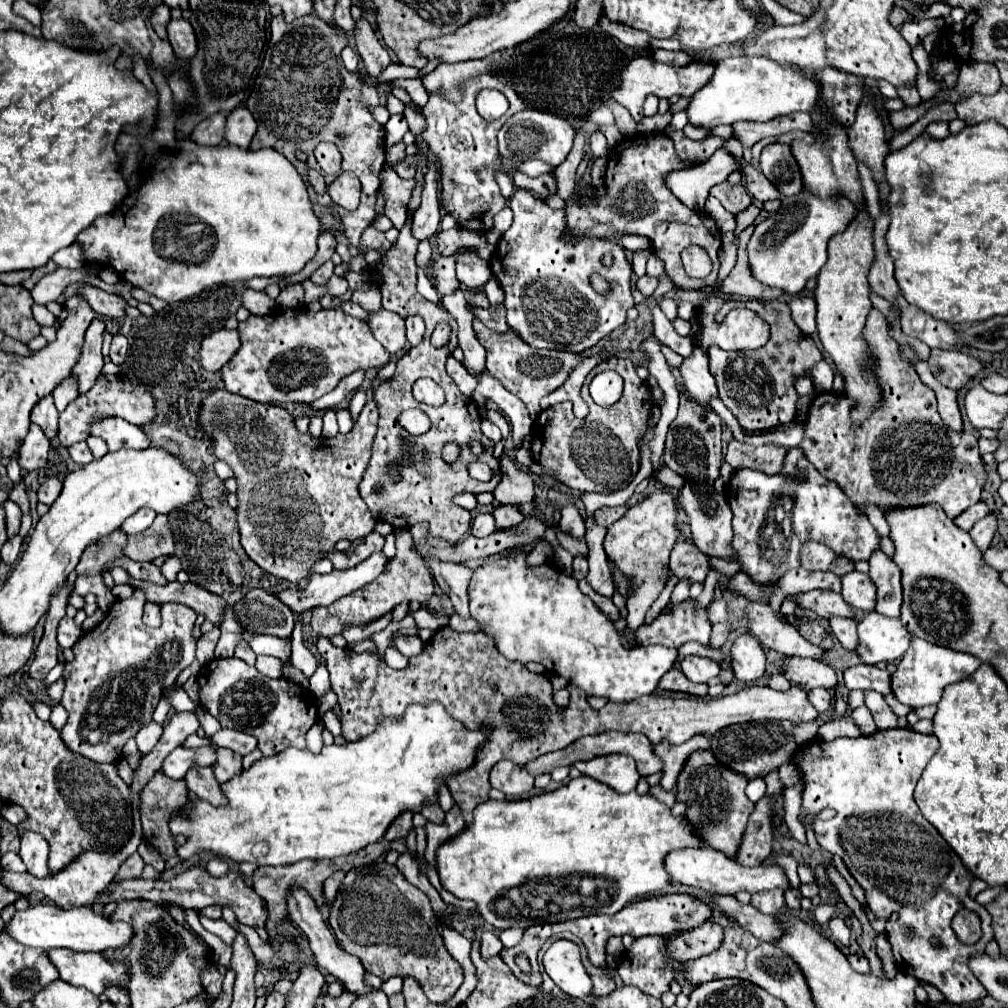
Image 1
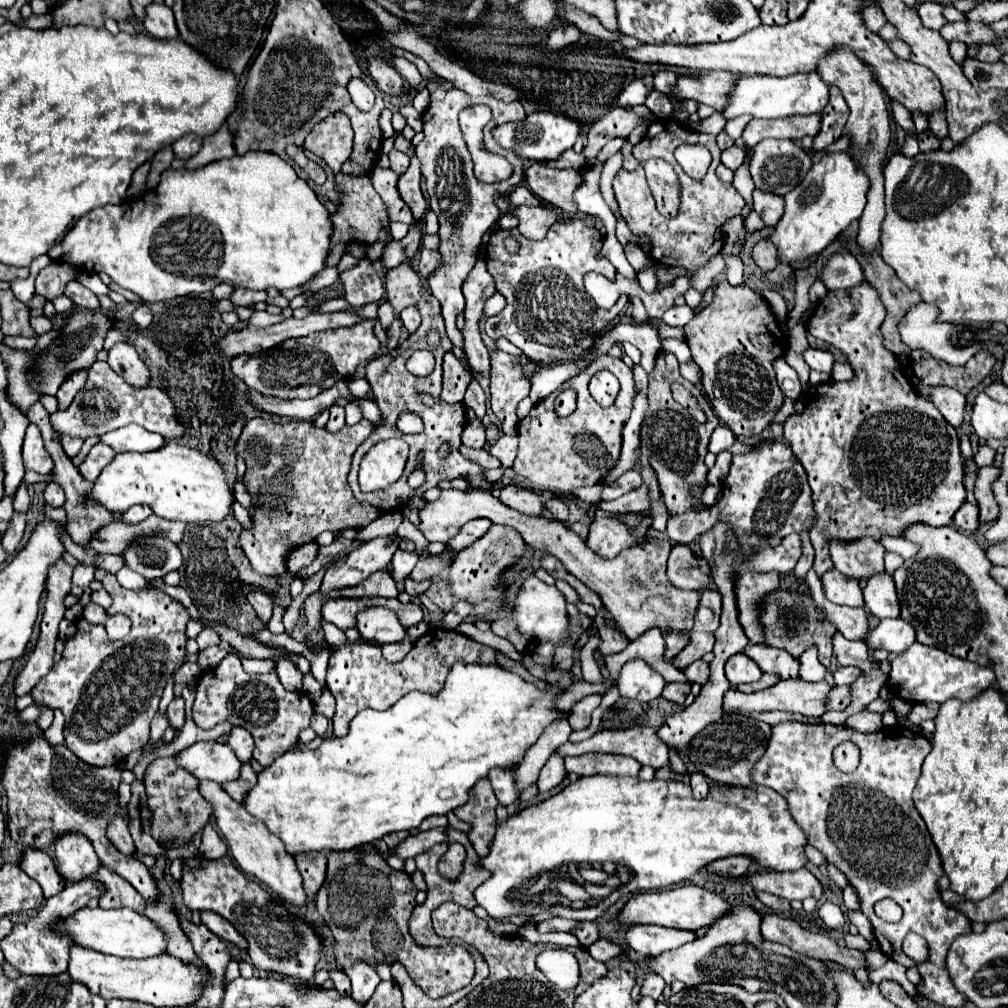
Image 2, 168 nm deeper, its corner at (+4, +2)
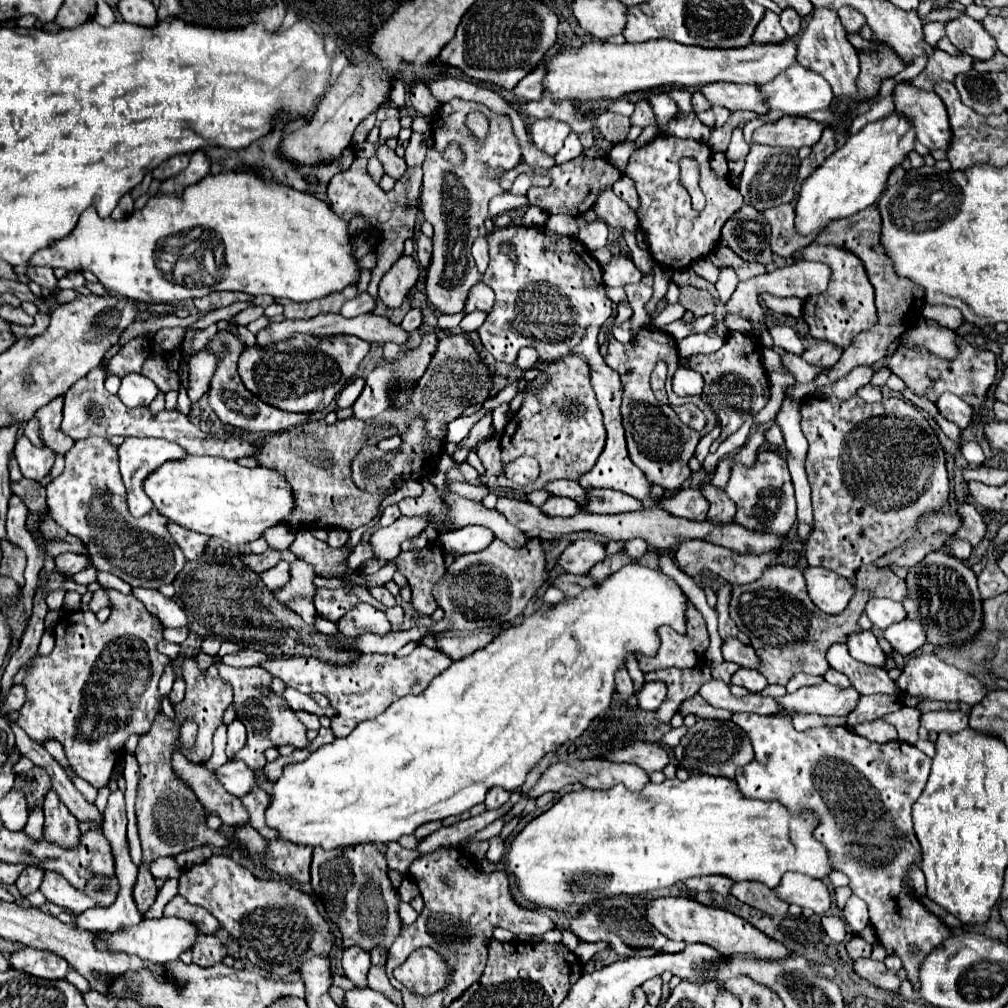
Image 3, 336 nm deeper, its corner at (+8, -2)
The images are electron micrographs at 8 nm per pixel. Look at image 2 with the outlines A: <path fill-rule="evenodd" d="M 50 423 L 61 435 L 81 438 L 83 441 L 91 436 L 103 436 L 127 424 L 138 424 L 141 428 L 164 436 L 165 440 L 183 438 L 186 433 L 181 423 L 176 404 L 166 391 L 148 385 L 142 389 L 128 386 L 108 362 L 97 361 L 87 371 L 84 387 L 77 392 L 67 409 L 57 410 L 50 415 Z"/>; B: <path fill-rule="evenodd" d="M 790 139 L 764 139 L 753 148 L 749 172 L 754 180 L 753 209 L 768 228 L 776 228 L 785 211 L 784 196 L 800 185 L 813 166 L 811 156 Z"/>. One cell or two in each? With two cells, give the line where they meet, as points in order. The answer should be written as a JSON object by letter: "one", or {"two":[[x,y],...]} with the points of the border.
{"A":"one","B":{"two":[[755,189],[769,191],[783,197]]}}

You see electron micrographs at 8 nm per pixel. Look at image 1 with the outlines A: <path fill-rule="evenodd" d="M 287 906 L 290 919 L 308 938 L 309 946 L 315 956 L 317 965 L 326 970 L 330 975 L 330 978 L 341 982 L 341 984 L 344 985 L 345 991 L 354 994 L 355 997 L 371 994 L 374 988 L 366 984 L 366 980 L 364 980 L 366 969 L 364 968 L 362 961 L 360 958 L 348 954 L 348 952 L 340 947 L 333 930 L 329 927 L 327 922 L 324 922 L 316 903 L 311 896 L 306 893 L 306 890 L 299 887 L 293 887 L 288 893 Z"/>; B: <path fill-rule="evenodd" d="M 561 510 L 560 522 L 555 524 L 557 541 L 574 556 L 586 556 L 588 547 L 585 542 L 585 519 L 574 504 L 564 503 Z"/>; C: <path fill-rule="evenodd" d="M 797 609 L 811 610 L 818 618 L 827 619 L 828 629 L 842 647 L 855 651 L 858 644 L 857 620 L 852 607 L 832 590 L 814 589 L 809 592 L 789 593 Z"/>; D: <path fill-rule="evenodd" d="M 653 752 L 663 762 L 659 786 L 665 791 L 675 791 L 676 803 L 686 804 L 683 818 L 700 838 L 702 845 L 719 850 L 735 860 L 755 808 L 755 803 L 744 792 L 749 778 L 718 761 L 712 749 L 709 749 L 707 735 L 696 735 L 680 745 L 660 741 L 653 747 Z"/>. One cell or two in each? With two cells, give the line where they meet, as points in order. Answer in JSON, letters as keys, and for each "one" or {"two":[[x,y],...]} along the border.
{"A":"one","B":{"two":[[557,530],[559,529],[572,537],[584,539]]},"C":{"two":[[826,618],[829,616],[844,616],[854,619]]},"D":{"two":[[708,749],[696,749],[683,762],[681,770],[675,779],[673,790]]}}

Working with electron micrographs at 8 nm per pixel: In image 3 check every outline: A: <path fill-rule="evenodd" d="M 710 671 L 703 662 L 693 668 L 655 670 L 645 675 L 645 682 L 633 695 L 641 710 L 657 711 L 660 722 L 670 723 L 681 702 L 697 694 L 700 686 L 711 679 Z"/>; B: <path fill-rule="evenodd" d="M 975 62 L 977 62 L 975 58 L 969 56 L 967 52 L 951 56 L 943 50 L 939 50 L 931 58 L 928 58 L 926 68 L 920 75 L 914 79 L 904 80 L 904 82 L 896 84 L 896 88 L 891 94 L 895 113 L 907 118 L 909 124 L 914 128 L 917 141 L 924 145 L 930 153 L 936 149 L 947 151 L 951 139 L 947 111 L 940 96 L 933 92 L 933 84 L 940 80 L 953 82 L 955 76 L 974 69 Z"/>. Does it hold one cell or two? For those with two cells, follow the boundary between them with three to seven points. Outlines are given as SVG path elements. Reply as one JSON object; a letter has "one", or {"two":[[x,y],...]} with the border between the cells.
{"A":{"two":[[645,681],[660,679],[665,683],[666,694],[657,711]]},"B":{"two":[[908,81],[924,89],[932,90]]}}

